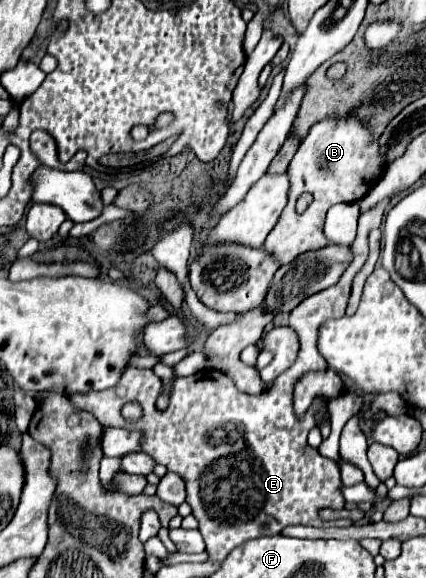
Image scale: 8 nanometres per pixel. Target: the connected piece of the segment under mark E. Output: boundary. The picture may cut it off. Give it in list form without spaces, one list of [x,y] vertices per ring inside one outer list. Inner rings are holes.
[[[392,197],[382,201],[380,205],[374,205],[366,213],[360,215],[358,221],[358,235],[352,243],[354,259],[350,267],[344,271],[340,281],[324,289],[320,293],[310,295],[302,303],[298,303],[288,319],[288,327],[292,327],[300,341],[300,353],[296,363],[286,369],[280,377],[276,377],[272,389],[266,389],[260,395],[248,395],[236,389],[236,385],[220,371],[216,369],[202,369],[190,377],[178,377],[172,387],[170,405],[166,411],[156,409],[156,397],[162,391],[162,381],[154,375],[152,369],[138,369],[138,367],[126,367],[122,373],[118,385],[104,389],[104,391],[90,391],[86,395],[74,393],[70,395],[70,401],[84,411],[90,411],[102,425],[106,427],[122,427],[122,429],[140,429],[144,431],[142,449],[156,459],[156,463],[164,465],[168,471],[178,473],[186,483],[186,503],[192,507],[192,515],[200,523],[200,533],[206,541],[206,549],[210,553],[212,561],[224,561],[226,555],[242,545],[244,541],[262,537],[262,535],[278,535],[288,525],[310,525],[310,527],[348,527],[352,521],[340,519],[340,521],[322,521],[320,509],[344,509],[344,497],[340,493],[342,481],[340,481],[340,469],[338,463],[322,457],[318,449],[310,447],[306,443],[308,431],[314,427],[314,413],[320,405],[312,405],[302,419],[296,419],[292,409],[292,389],[294,383],[306,373],[306,371],[326,371],[326,361],[316,349],[318,339],[318,327],[328,319],[338,319],[344,315],[348,297],[352,291],[352,281],[356,273],[364,267],[364,261],[368,259],[368,231],[380,227],[382,217],[386,213],[386,207]],[[126,403],[138,403],[142,407],[142,417],[138,421],[126,421],[122,417],[122,407]]]

